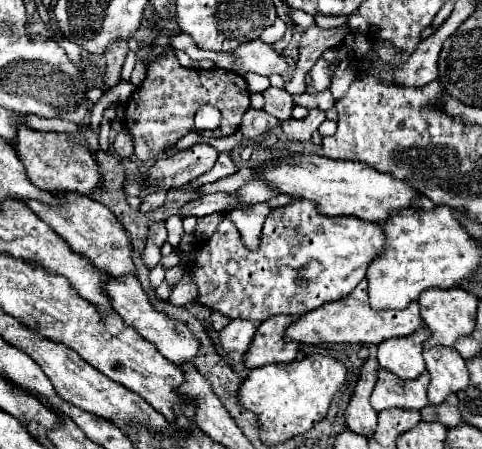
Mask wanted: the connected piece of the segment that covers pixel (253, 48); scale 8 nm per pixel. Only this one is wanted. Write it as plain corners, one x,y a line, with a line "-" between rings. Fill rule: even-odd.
254,39
250,43
242,43
242,47
238,47
232,53
234,59
238,59
240,63
240,73
258,73
258,75
284,75
288,69
288,63
282,55
278,55
270,45
262,43
260,39

